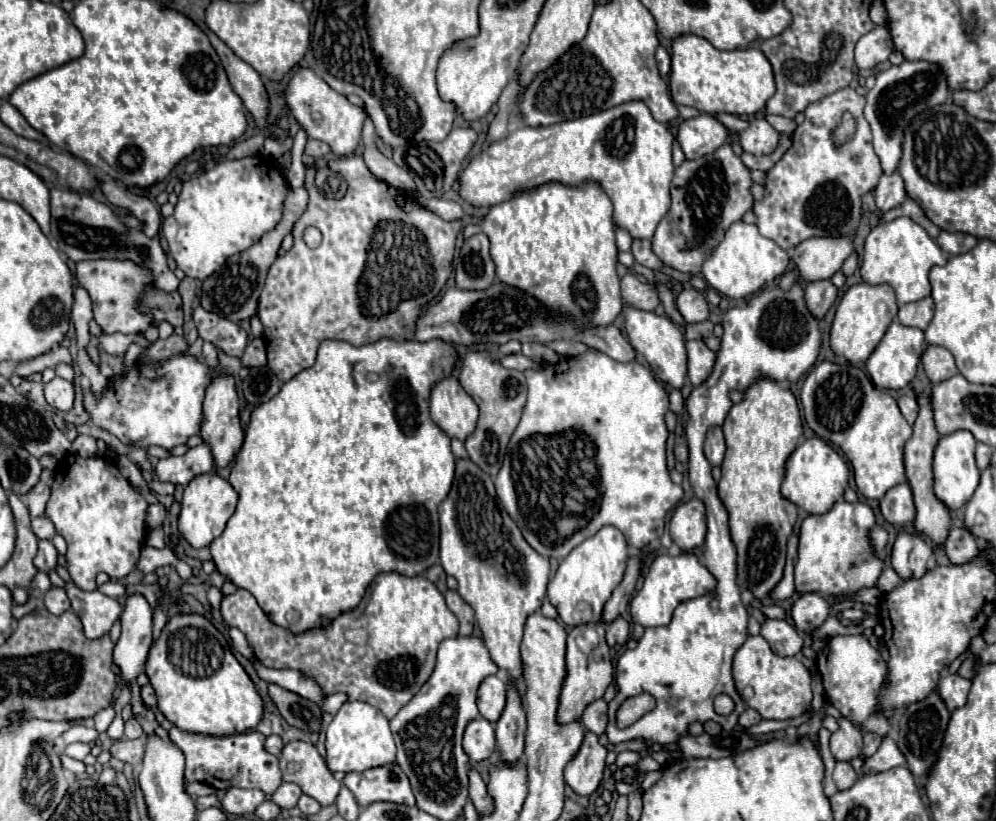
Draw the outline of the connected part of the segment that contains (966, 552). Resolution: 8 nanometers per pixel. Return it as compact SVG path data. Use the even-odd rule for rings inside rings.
M951 528L945 540L945 556L953 564L963 564L979 556L979 546L967 528Z

